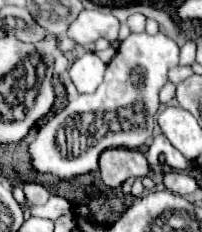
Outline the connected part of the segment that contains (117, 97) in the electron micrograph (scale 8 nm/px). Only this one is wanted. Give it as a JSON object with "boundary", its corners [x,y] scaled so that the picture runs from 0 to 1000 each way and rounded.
{"boundary":[[[644,147],[584,207],[584,233],[525,284],[515,353],[465,405],[396,405],[307,483],[248,509],[198,560],[178,603],[149,621],[149,698],[188,741],[257,741],[307,776],[347,776],[386,750],[485,733],[485,672],[525,638],[683,638],[752,586],[762,491],[792,457],[782,397],[822,362],[822,310],[881,276],[881,190],[812,147]]]}

